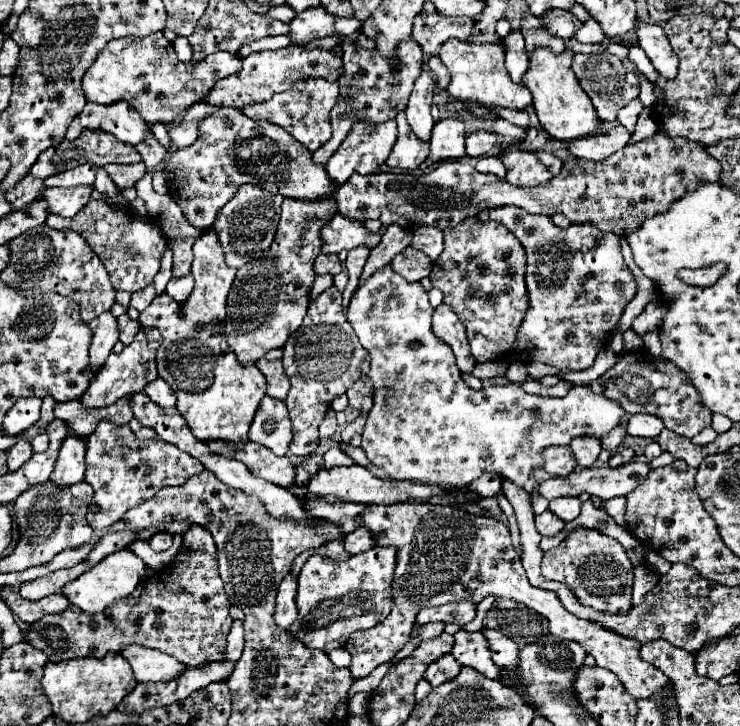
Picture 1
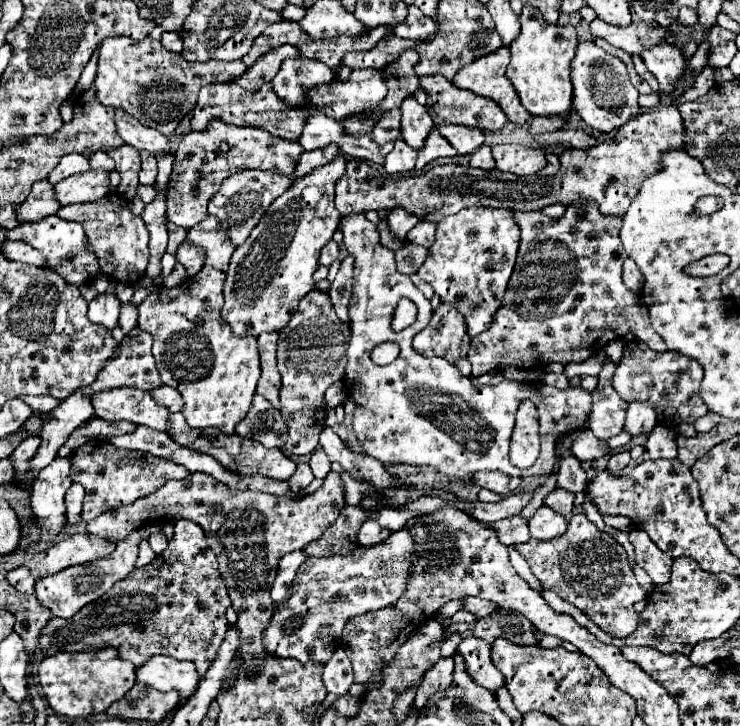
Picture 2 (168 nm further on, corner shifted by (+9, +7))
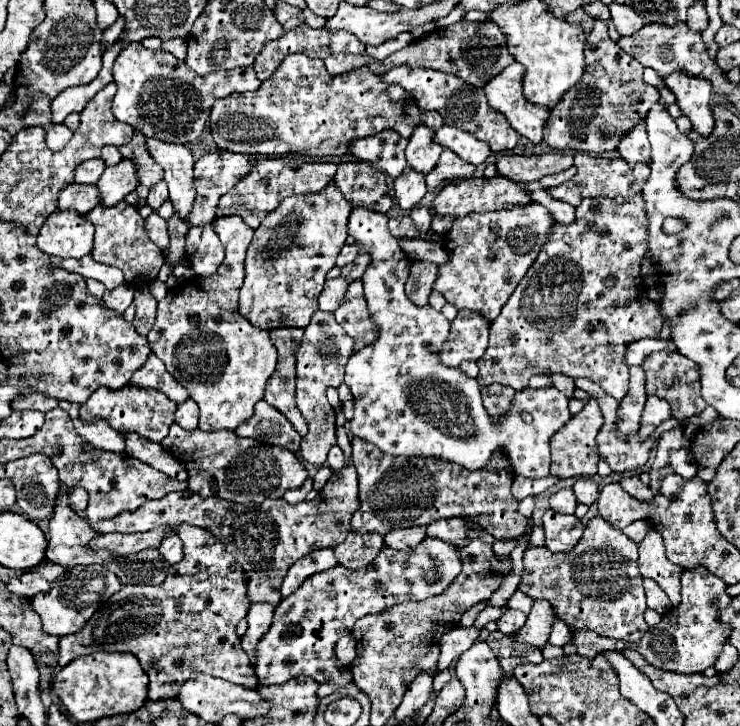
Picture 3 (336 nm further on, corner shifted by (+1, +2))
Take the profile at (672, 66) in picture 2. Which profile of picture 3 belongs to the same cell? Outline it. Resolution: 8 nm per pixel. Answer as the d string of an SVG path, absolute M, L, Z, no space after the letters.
M673 72L663 80L665 86L677 96L677 104L681 112L691 120L693 130L701 136L709 136L715 128L709 82L703 78L683 76L681 72Z

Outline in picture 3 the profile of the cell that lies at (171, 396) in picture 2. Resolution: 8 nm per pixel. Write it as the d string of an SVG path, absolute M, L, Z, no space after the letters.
M187 400L183 404L179 404L177 412L175 412L175 420L181 428L185 430L197 430L197 420L199 420L199 408L193 400Z

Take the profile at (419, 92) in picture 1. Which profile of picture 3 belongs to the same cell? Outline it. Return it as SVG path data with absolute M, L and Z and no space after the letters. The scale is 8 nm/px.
M417 126L405 148L405 158L415 172L429 174L437 166L441 152L443 148L433 142L433 130L427 126Z

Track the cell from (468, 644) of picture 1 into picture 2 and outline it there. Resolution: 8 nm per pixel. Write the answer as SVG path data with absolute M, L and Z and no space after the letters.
M463 637L463 641L457 647L459 655L463 655L465 659L465 669L469 671L471 679L495 693L505 681L501 671L497 671L497 667L491 663L489 649L491 645L485 639L477 637Z

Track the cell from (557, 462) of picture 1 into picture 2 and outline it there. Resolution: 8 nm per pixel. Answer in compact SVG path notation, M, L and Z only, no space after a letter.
M557 445L557 459L559 459L559 471L555 473L555 477L557 477L559 487L563 487L571 493L583 491L587 475L583 471L579 459L573 457L571 451L567 447L561 447L561 445Z

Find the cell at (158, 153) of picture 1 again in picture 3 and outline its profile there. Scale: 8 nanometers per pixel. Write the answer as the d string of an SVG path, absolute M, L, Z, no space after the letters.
M161 180L159 184L155 184L147 196L147 206L151 206L153 210L159 210L159 206L167 200L167 188L165 188L165 180Z

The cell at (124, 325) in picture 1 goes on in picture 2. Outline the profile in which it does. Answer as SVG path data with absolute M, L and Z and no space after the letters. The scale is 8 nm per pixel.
M125 303L121 307L121 315L119 315L119 327L121 331L127 335L131 329L137 327L137 307L133 303Z

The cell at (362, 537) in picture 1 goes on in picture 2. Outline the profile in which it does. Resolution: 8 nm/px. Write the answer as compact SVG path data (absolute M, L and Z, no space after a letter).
M367 519L367 521L361 525L359 533L357 533L357 541L359 541L361 545L377 545L377 543L381 543L389 533L391 533L389 529L385 529L385 527L381 527L379 523Z

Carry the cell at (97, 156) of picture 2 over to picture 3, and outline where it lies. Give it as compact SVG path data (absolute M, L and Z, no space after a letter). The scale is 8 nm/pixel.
M105 146L105 148L101 150L101 158L105 160L107 166L113 166L113 164L119 164L123 156L121 156L121 152L119 152L115 146Z

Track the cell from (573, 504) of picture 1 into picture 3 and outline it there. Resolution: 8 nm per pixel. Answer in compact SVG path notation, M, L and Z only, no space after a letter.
M563 488L549 498L549 504L551 504L551 510L555 510L559 514L573 514L577 500L575 500L575 494L571 488Z

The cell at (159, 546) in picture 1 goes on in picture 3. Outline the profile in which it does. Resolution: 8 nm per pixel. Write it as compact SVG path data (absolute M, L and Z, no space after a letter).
M173 534L173 536L169 536L169 538L163 540L159 552L163 554L163 558L165 558L167 562L177 564L177 562L181 560L181 556L183 556L183 542L179 540L177 534Z

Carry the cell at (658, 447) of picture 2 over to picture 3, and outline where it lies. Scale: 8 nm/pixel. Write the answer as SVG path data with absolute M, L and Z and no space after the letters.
M689 448L671 450L671 468L685 480L691 480L697 476L697 462L693 460L693 454Z

